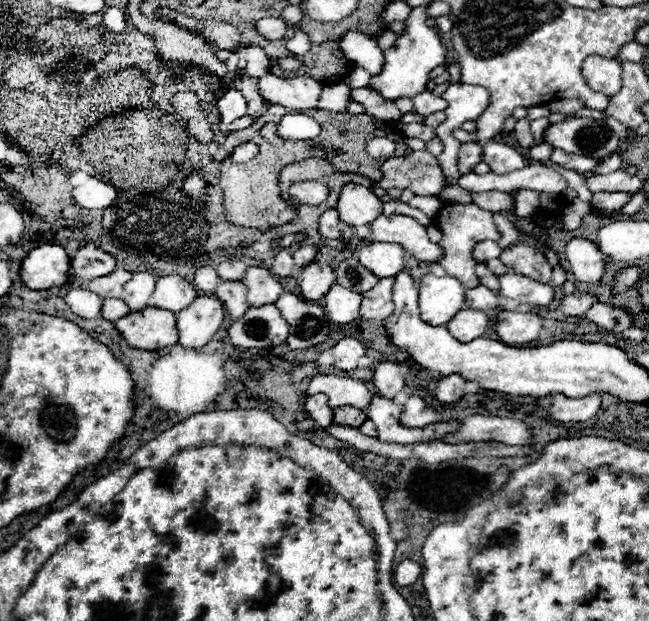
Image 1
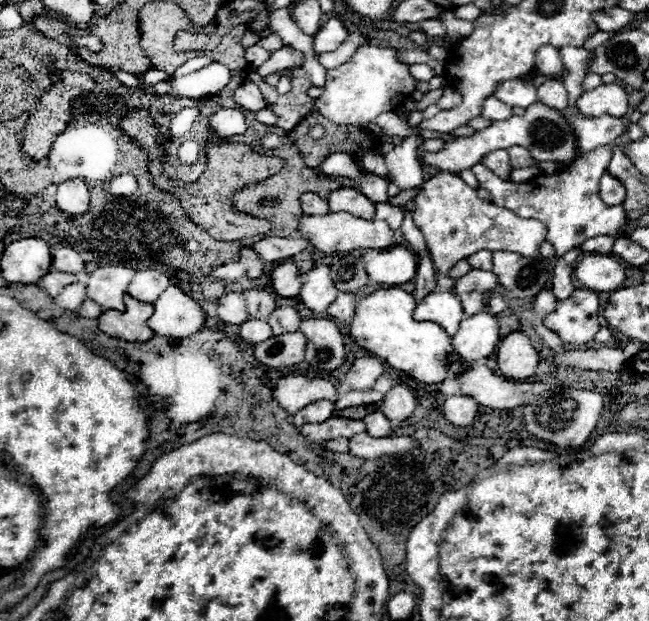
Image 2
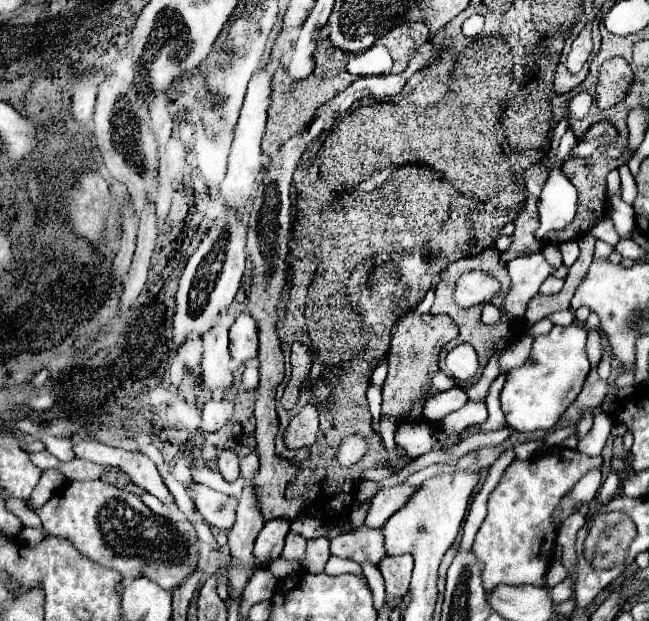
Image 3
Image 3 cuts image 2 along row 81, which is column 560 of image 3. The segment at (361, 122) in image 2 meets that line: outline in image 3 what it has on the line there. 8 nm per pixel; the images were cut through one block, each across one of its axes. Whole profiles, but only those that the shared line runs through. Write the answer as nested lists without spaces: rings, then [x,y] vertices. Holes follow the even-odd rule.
[[[578,324],[554,326],[546,336],[534,340],[526,364],[508,374],[508,382],[500,392],[506,424],[520,432],[554,428],[564,410],[578,398],[588,372],[586,332]]]

